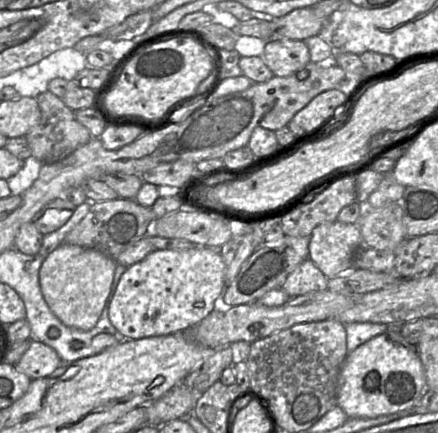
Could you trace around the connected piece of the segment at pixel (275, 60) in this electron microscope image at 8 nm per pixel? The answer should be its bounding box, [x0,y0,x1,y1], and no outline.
[262,38,311,77]

